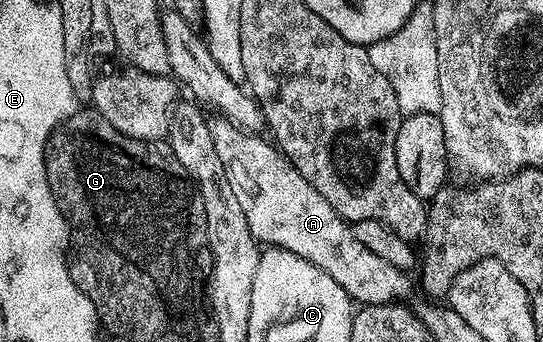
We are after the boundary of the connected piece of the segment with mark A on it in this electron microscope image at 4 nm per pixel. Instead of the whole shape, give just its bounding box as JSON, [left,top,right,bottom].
[210,118,411,305]

